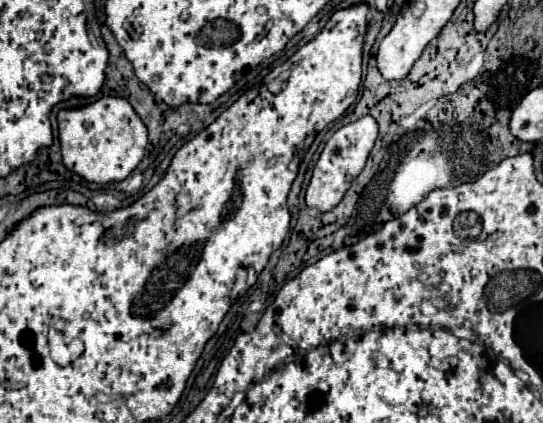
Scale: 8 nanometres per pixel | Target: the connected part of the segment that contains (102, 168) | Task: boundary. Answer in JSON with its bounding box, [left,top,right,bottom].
[57,95,147,183]

